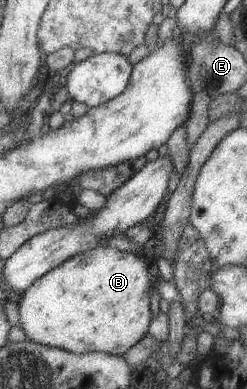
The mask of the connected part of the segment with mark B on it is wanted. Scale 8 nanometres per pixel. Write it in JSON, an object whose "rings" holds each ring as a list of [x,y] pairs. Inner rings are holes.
{"rings":[[[108,246],[93,247],[87,249],[83,253],[73,255],[69,257],[64,263],[57,265],[54,269],[47,271],[44,275],[41,275],[39,279],[33,281],[30,287],[27,287],[22,294],[20,294],[20,300],[18,301],[18,313],[19,313],[19,326],[25,334],[26,340],[33,341],[48,347],[58,348],[71,352],[77,355],[83,355],[85,353],[105,353],[105,355],[123,356],[137,341],[140,341],[148,333],[148,327],[151,323],[151,309],[149,308],[148,292],[151,286],[152,277],[148,271],[149,261],[141,259],[139,253],[135,256],[133,252],[127,253],[123,251],[117,251],[115,248]]]}

